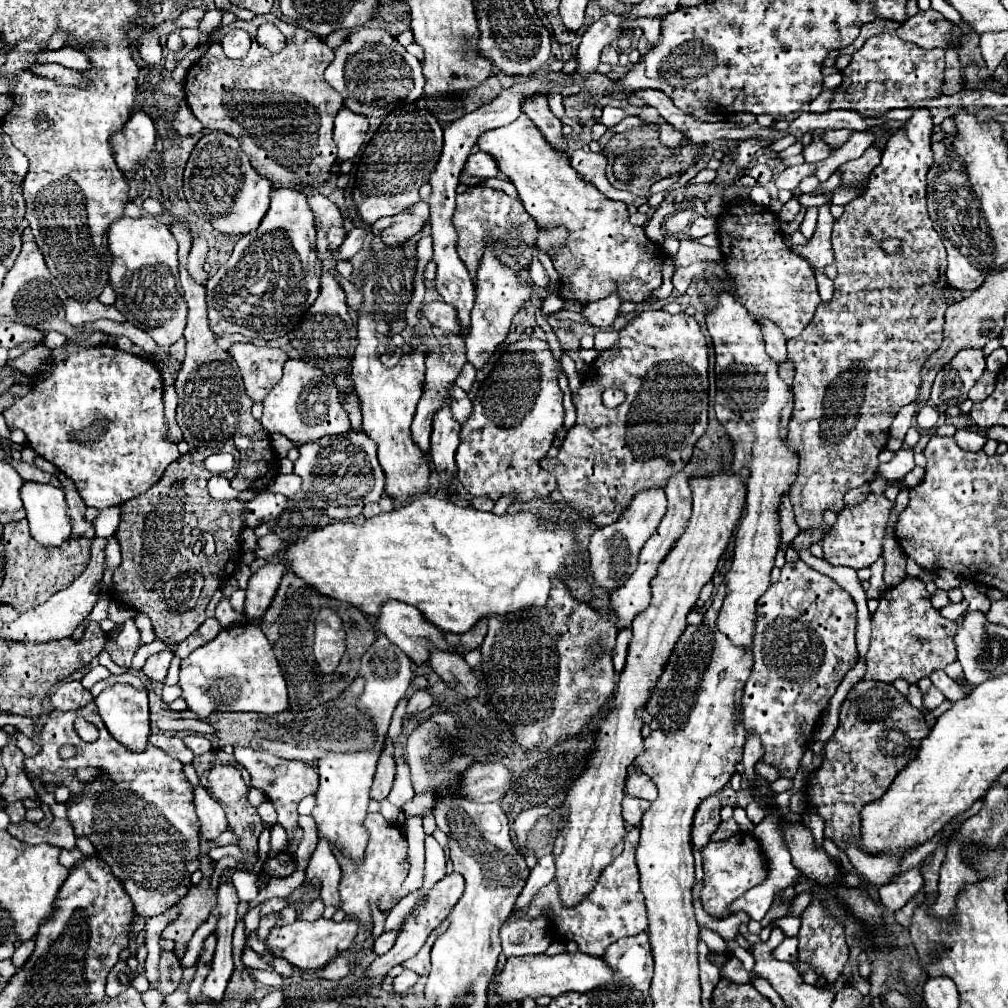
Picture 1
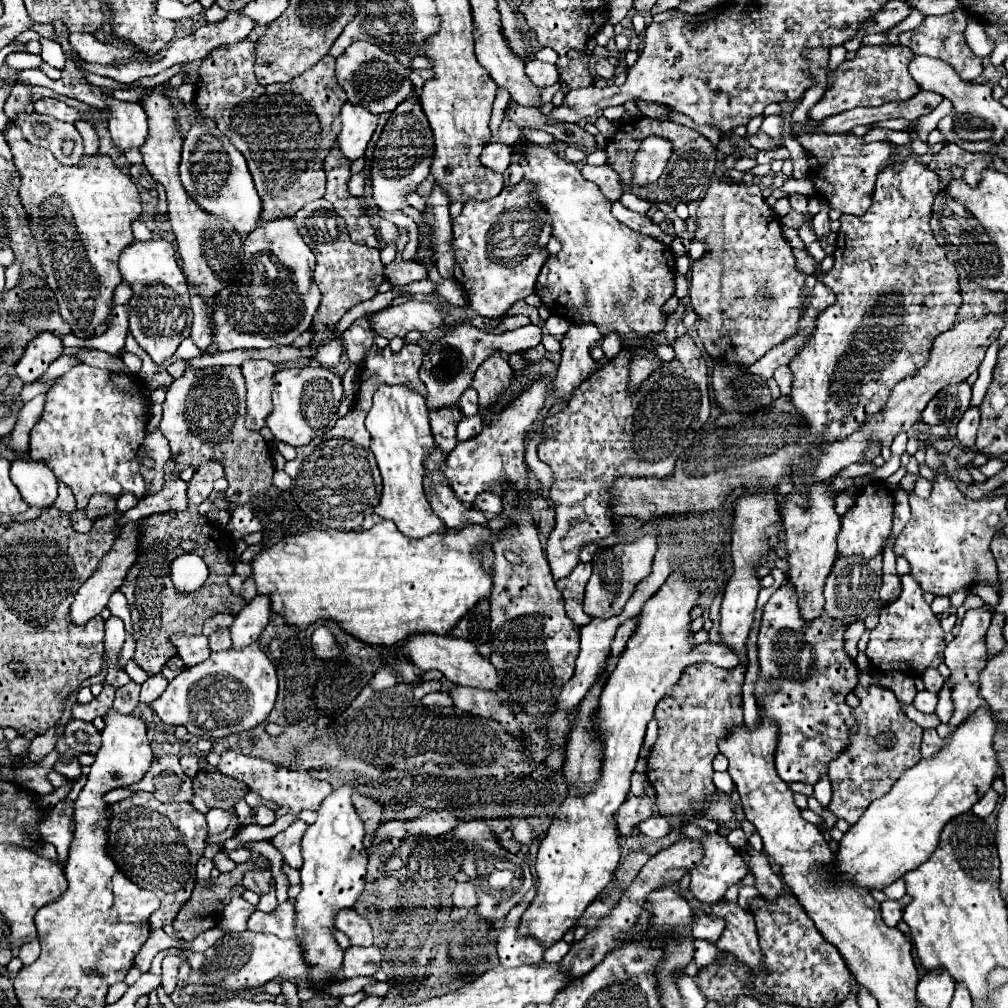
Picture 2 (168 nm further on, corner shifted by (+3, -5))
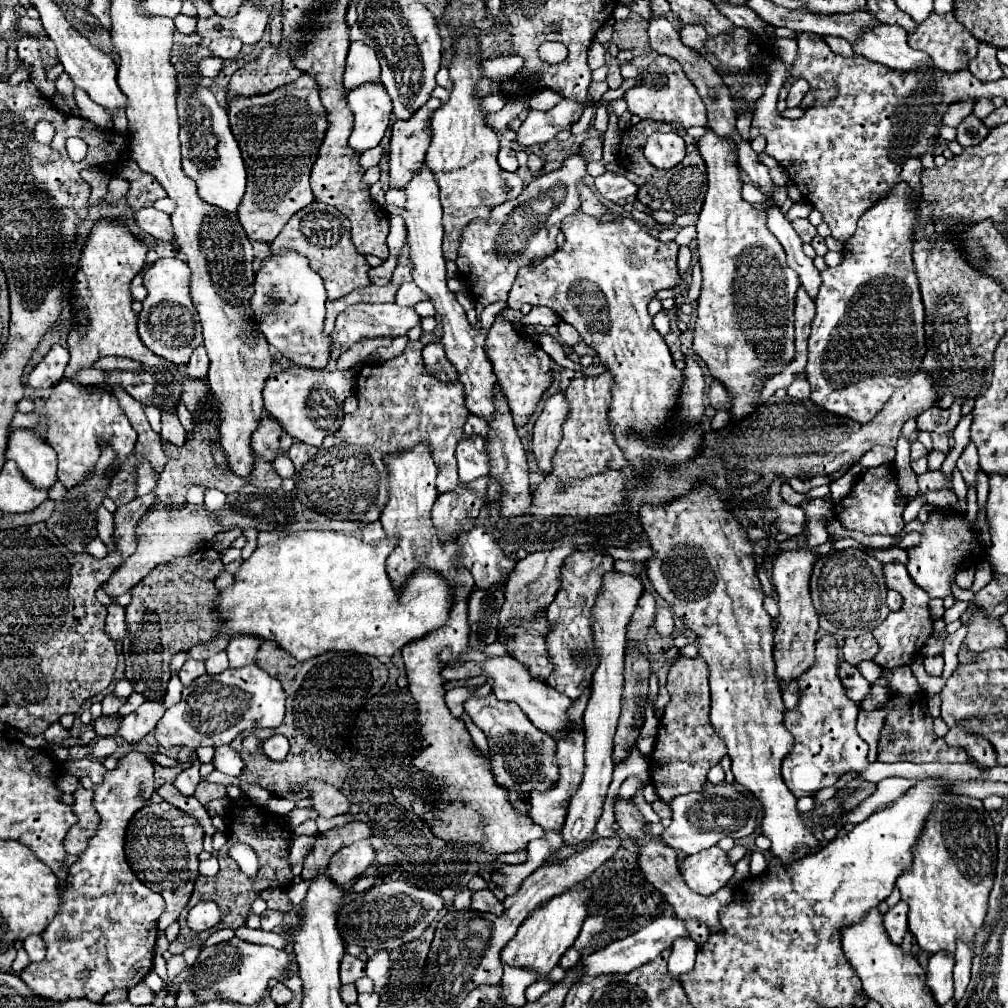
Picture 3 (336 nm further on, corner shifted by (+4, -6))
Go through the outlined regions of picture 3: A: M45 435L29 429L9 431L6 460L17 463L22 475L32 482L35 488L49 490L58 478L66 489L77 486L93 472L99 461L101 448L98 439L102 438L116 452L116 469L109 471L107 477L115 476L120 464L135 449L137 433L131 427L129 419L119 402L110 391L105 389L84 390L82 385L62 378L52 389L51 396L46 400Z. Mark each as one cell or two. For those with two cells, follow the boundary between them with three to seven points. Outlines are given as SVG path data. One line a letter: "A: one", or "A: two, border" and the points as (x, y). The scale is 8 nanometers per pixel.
A: two, border (44, 435), (46, 443), (57, 456), (56, 475), (58, 477)

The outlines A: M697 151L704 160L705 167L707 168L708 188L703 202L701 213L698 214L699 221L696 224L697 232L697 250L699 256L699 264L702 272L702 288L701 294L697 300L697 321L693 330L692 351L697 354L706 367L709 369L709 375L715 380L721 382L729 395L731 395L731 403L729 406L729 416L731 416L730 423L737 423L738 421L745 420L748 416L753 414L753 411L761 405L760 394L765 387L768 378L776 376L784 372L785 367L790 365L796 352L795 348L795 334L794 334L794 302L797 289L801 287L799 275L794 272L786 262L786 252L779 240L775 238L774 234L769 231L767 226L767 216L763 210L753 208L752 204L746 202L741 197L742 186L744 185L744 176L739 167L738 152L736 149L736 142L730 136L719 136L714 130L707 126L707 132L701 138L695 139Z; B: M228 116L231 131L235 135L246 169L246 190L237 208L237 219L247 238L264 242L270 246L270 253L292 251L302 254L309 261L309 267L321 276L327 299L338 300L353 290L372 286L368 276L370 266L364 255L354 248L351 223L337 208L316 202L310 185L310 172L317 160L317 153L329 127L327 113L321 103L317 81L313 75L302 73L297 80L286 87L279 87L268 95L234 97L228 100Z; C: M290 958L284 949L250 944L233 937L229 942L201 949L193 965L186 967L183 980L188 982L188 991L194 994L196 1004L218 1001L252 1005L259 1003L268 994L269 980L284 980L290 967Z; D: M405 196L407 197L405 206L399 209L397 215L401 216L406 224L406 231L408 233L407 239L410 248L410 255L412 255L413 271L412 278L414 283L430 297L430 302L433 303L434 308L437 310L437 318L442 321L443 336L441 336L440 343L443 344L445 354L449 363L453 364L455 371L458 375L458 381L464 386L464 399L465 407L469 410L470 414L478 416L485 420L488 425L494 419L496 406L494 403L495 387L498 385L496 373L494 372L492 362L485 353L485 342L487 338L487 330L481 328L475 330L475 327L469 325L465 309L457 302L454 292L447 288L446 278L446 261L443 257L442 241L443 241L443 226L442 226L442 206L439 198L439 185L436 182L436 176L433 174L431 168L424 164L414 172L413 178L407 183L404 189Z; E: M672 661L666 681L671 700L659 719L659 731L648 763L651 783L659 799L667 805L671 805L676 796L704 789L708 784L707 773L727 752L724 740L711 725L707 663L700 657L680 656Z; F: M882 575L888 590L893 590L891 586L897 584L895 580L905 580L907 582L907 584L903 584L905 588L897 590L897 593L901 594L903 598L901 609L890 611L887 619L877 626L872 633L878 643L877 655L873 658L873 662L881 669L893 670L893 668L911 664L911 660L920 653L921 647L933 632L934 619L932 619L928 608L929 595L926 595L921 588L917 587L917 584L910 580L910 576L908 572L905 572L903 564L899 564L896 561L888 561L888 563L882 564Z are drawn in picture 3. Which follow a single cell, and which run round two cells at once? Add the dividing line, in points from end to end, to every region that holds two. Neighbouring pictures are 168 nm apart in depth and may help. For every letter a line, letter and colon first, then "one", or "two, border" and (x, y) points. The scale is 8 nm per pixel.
A: one
B: two, border (314, 201), (298, 210), (284, 224), (270, 244)
C: one
D: one
E: one
F: one

